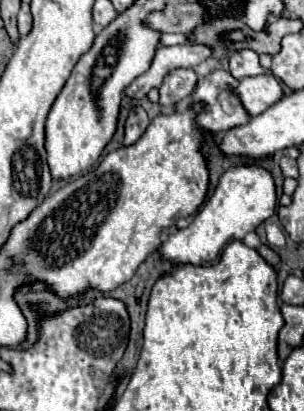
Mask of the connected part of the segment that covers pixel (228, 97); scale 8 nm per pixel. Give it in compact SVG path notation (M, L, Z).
M212 71L210 75L204 77L202 83L198 83L192 101L204 101L206 111L200 113L198 123L218 135L226 133L232 127L238 127L242 123L248 123L250 115L242 107L238 95L238 79L230 75L230 71Z

